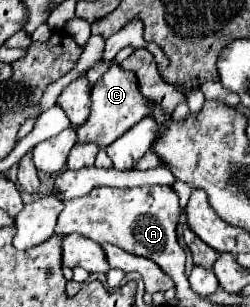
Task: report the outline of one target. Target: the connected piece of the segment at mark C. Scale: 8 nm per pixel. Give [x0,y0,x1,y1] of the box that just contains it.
[77,63,151,147]

